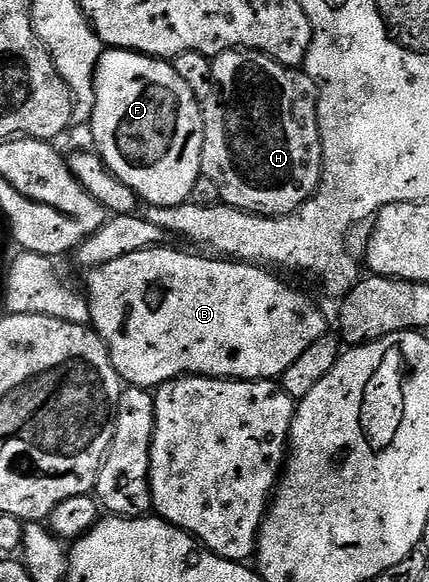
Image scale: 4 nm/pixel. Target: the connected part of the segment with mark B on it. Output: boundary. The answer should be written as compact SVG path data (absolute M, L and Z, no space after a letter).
M169 246L127 253L88 272L92 330L104 341L113 368L128 386L156 389L172 379L191 375L207 379L276 380L287 365L307 350L311 341L326 334L324 313L307 296L276 279L272 270L225 257L204 259Z

